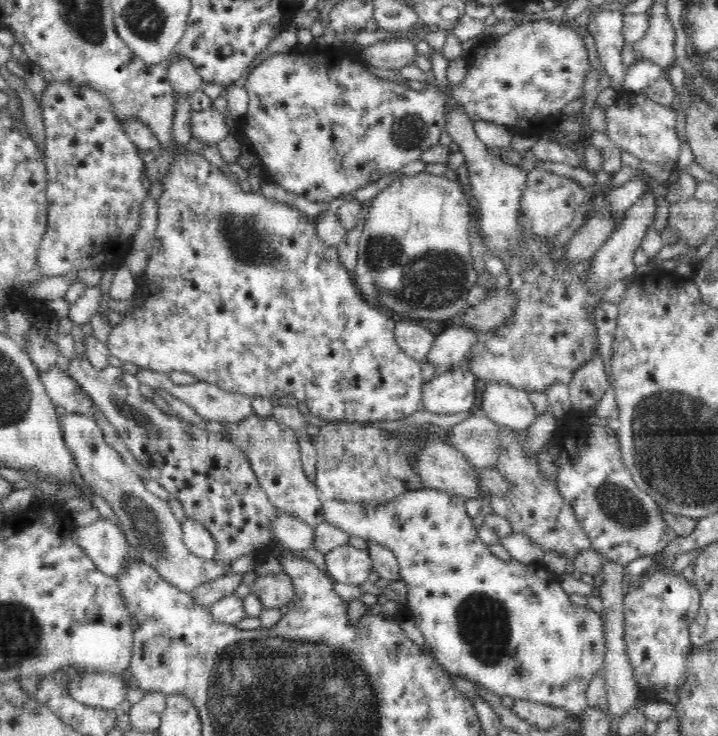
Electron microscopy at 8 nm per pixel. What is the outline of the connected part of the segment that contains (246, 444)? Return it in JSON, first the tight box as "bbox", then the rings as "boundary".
{"bbox":[227,414,325,527],"boundary":[[[252,414],[238,422],[228,422],[227,434],[231,441],[247,456],[250,468],[254,471],[259,485],[274,505],[274,508],[306,524],[316,527],[325,522],[322,513],[322,500],[316,485],[310,484],[303,471],[298,438],[288,425],[274,420],[271,416],[261,417]]]}

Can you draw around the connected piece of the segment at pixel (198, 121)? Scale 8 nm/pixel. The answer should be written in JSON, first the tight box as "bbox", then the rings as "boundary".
{"bbox":[190,106,230,147],"boundary":[[[213,106],[203,112],[193,112],[190,130],[191,135],[205,147],[217,145],[230,133],[224,116]]]}

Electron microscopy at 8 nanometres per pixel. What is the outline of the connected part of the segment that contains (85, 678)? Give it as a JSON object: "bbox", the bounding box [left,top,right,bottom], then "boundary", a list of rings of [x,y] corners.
{"bbox":[69,672,128,710],"boundary":[[[82,672],[80,680],[69,681],[70,696],[86,706],[117,710],[128,696],[128,684],[122,676],[107,672]]]}

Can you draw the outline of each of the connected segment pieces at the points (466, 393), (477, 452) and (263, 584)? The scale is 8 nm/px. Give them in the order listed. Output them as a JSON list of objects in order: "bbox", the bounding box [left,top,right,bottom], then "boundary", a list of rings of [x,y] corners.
[{"bbox":[421,366,476,414],"boundary":[[[468,366],[450,372],[437,373],[430,382],[424,382],[421,408],[434,414],[468,412],[476,404],[476,377]]]},{"bbox":[446,414,500,468],"boundary":[[[471,414],[464,421],[446,428],[448,442],[466,455],[475,468],[496,468],[498,466],[498,444],[500,431],[483,414]]]},{"bbox":[250,573,295,609],"boundary":[[[286,573],[258,576],[250,588],[265,608],[284,609],[295,596],[295,584]]]}]

